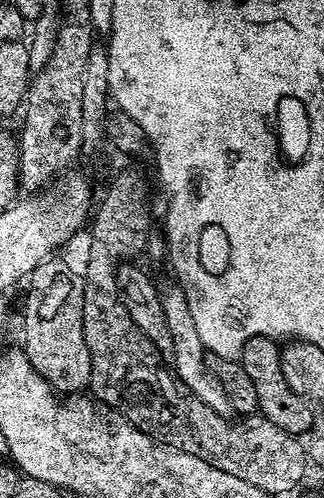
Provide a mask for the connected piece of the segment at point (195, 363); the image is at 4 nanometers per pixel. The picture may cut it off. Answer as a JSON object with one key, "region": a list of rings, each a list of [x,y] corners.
{"region":[[[161,280],[158,288],[160,290],[160,306],[166,315],[166,328],[170,331],[170,339],[174,343],[170,365],[174,370],[177,382],[183,388],[189,389],[206,407],[210,407],[210,411],[228,417],[232,413],[230,399],[226,399],[226,391],[222,391],[222,383],[218,383],[218,379],[214,379],[214,371],[210,371],[202,338],[198,336],[198,327],[196,326],[198,317],[197,314],[192,314],[192,305],[188,302],[183,287],[175,285],[172,281],[163,282]]]}

